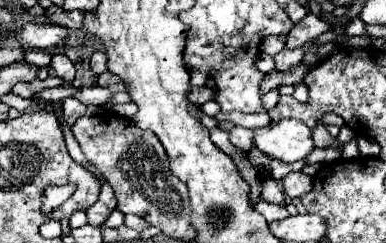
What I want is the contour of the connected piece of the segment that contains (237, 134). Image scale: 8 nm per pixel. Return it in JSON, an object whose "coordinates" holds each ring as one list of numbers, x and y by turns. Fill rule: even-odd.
{"coordinates":[[233,127,229,131,229,137,231,137,231,143,241,149,241,151,249,151,251,149,251,143,253,143,253,131,249,129,243,129,243,127]]}

